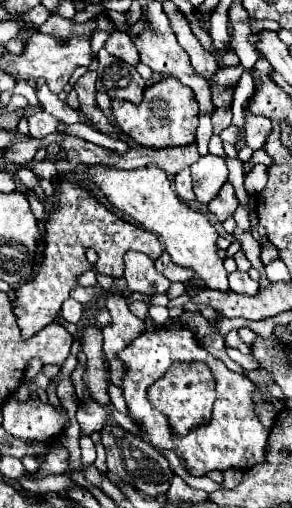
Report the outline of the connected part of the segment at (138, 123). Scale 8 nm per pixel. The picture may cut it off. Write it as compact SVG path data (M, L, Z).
M165 78L147 86L143 102L139 106L123 100L113 100L113 114L129 138L133 138L139 146L149 148L187 146L195 142L195 130L199 126L199 108L195 94L191 94L191 88L183 86L177 78Z

